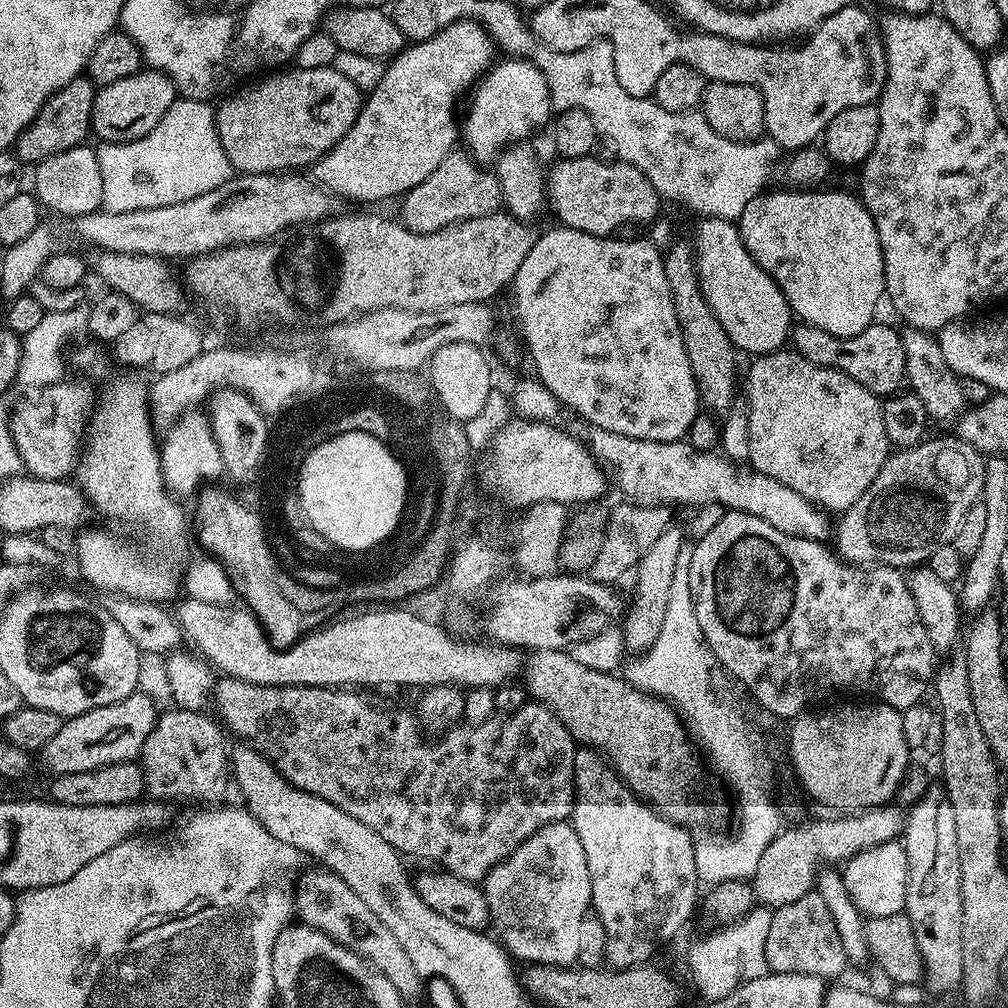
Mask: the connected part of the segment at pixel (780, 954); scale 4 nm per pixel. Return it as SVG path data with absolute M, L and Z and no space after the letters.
M816 891L807 892L798 902L775 909L770 922L770 934L766 934L766 962L773 972L790 974L814 974L825 982L832 982L849 967L846 950L842 950L842 938L834 926L826 902Z

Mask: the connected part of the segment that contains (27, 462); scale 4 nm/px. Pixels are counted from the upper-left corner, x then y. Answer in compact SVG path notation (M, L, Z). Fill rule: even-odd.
M61 382L39 389L33 400L24 400L10 412L8 428L18 446L18 454L24 463L23 471L43 480L68 480L80 463L82 441L98 399L88 384Z

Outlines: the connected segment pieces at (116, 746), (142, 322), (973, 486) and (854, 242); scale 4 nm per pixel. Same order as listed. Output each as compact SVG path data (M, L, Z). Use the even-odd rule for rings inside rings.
M137 690L131 692L122 702L114 702L110 706L101 708L91 708L86 714L69 716L61 723L58 734L54 734L54 738L50 738L50 742L46 742L46 746L42 749L44 768L52 776L61 776L62 774L82 774L82 770L98 770L118 762L136 760L146 738L150 736L150 730L154 730L157 715L158 707L156 708L155 702L143 690Z
M144 312L137 315L134 326L130 326L130 330L125 330L114 341L116 356L128 367L125 369L163 374L179 370L181 366L186 366L186 362L194 362L194 358L205 351L204 336L190 321L180 318L179 315L166 312Z
M931 440L893 451L888 460L878 470L878 478L870 482L870 486L839 517L834 528L834 551L841 560L861 566L884 564L887 568L912 570L923 565L938 546L950 544L954 534L958 534L958 526L962 526L962 518L966 518L966 510L974 506L984 491L985 457L977 448L964 440Z
M765 190L742 210L738 227L748 253L774 278L784 292L793 313L803 323L818 326L826 334L857 336L877 319L876 307L884 291L884 251L878 242L874 218L864 208L859 195L824 190Z

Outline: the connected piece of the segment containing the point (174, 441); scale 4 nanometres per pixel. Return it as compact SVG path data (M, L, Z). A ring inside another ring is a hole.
M203 411L187 412L167 429L168 438L160 444L160 465L164 475L164 487L177 498L195 497L209 482L216 482L225 475L222 450L214 438L212 422Z

